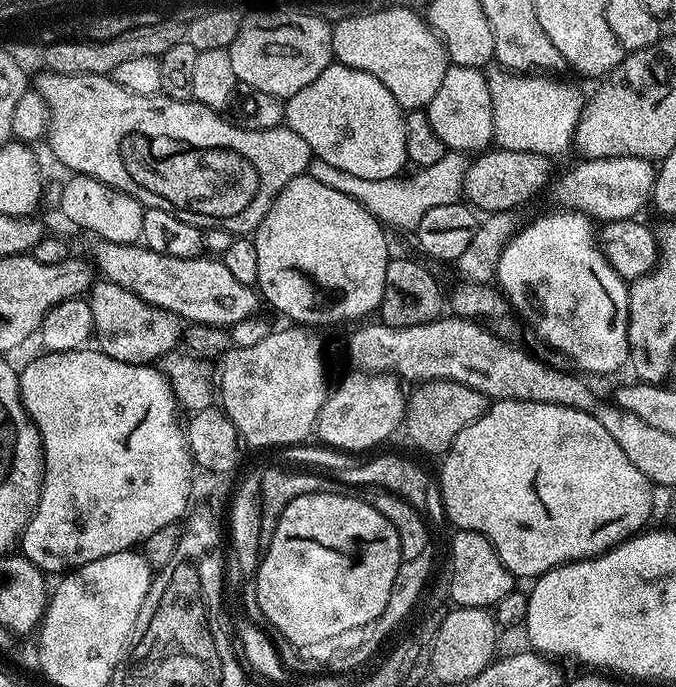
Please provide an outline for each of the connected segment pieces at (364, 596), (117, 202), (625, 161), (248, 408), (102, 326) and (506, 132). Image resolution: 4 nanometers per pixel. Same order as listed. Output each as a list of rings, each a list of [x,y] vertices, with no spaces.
[[[302,494],[282,510],[270,536],[272,541],[269,544],[267,541],[254,581],[258,604],[273,629],[283,628],[297,643],[311,643],[336,635],[336,632],[352,625],[359,630],[375,625],[387,608],[401,559],[398,530],[394,530],[394,526],[374,510],[374,506],[367,504],[359,495]]]
[[[72,174],[67,177],[64,189],[58,192],[60,198],[59,215],[62,214],[72,224],[77,224],[84,232],[93,232],[93,237],[119,244],[140,244],[142,240],[142,218],[145,207],[130,194],[98,182],[98,178]]]
[[[600,158],[581,159],[580,164],[555,177],[556,200],[573,213],[583,213],[596,222],[609,220],[630,220],[639,217],[640,211],[652,199],[652,187],[656,181],[657,169],[653,161],[642,158]]]
[[[288,326],[273,330],[255,346],[231,347],[219,357],[218,404],[234,422],[236,431],[245,445],[252,448],[276,448],[303,444],[316,431],[316,419],[330,391],[328,372],[320,357],[320,340],[308,326]]]
[[[103,278],[93,283],[86,296],[94,314],[95,335],[100,336],[98,347],[110,358],[127,364],[152,364],[173,351],[180,340],[182,321],[173,312],[155,308],[150,302],[138,298],[130,290]]]
[[[495,71],[487,73],[494,110],[495,143],[506,150],[533,152],[549,158],[571,149],[582,111],[582,100],[580,104],[575,90],[548,74]]]

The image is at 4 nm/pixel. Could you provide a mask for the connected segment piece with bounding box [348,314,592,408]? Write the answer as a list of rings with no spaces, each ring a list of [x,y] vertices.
[[[445,314],[434,322],[406,328],[395,328],[383,322],[368,323],[372,322],[363,323],[348,340],[348,360],[355,371],[387,374],[404,382],[449,380],[482,393],[492,402],[521,400],[574,408],[588,406],[592,400],[583,375],[559,372],[528,353],[511,348],[488,329],[491,327],[475,319]]]

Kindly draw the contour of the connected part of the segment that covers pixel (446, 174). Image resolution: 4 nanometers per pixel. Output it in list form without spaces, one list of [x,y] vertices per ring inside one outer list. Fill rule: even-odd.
[[[445,151],[444,157],[434,166],[413,171],[408,184],[400,184],[397,178],[385,180],[363,180],[354,174],[346,174],[346,170],[338,170],[338,166],[330,166],[330,162],[322,162],[313,159],[308,165],[307,175],[312,176],[322,186],[334,186],[338,194],[346,194],[367,208],[370,214],[374,214],[377,220],[384,226],[393,224],[396,228],[408,228],[414,230],[418,222],[422,222],[429,210],[434,206],[446,206],[457,203],[464,194],[464,175],[469,166],[465,153]]]

